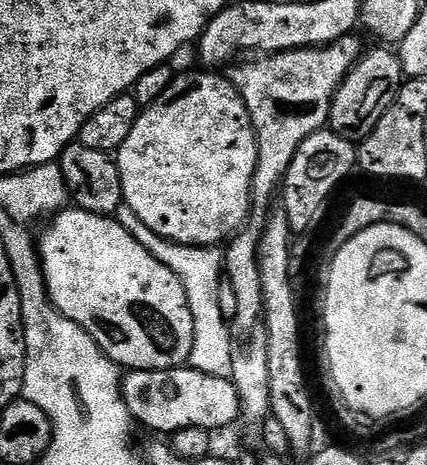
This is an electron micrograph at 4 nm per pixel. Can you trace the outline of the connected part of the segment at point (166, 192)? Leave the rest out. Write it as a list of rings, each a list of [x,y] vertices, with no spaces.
[[[212,70],[200,71],[204,72],[188,72],[185,76],[177,75],[170,82],[168,89],[154,103],[147,105],[141,111],[134,122],[134,130],[130,130],[126,142],[122,142],[122,146],[119,152],[115,153],[114,159],[122,178],[124,203],[130,206],[130,210],[134,210],[134,214],[138,214],[138,218],[142,218],[142,222],[146,226],[150,226],[150,230],[154,230],[154,234],[184,244],[220,246],[244,226],[250,214],[252,208],[252,179],[258,162],[258,142],[256,141],[256,131],[252,125],[250,114],[231,79],[224,77],[223,80],[222,77],[216,76],[220,74]]]

